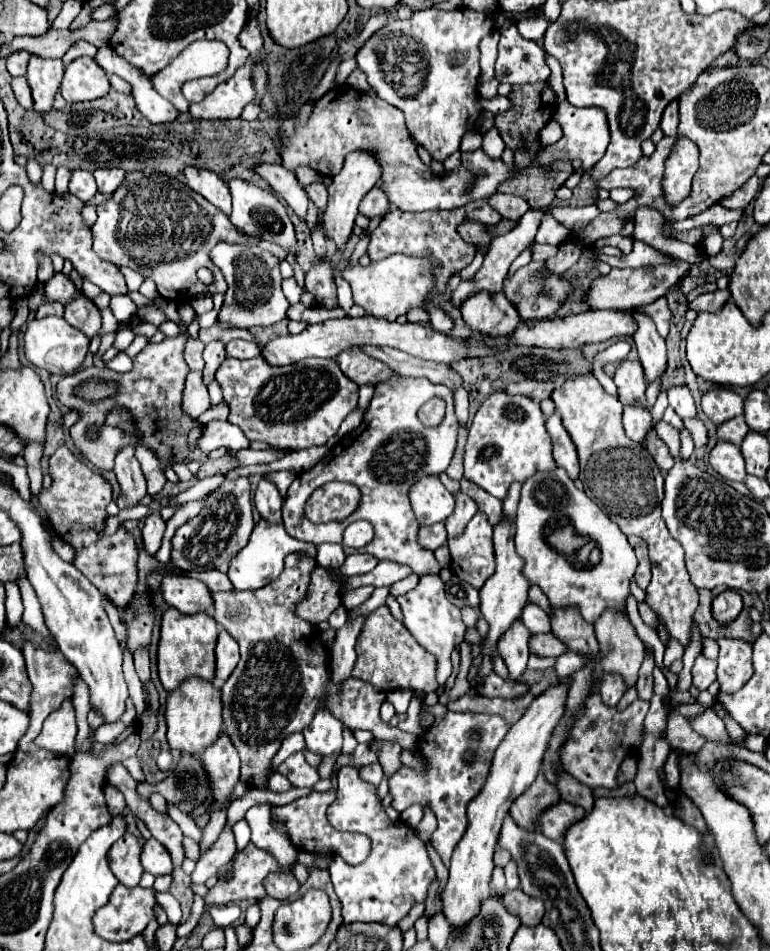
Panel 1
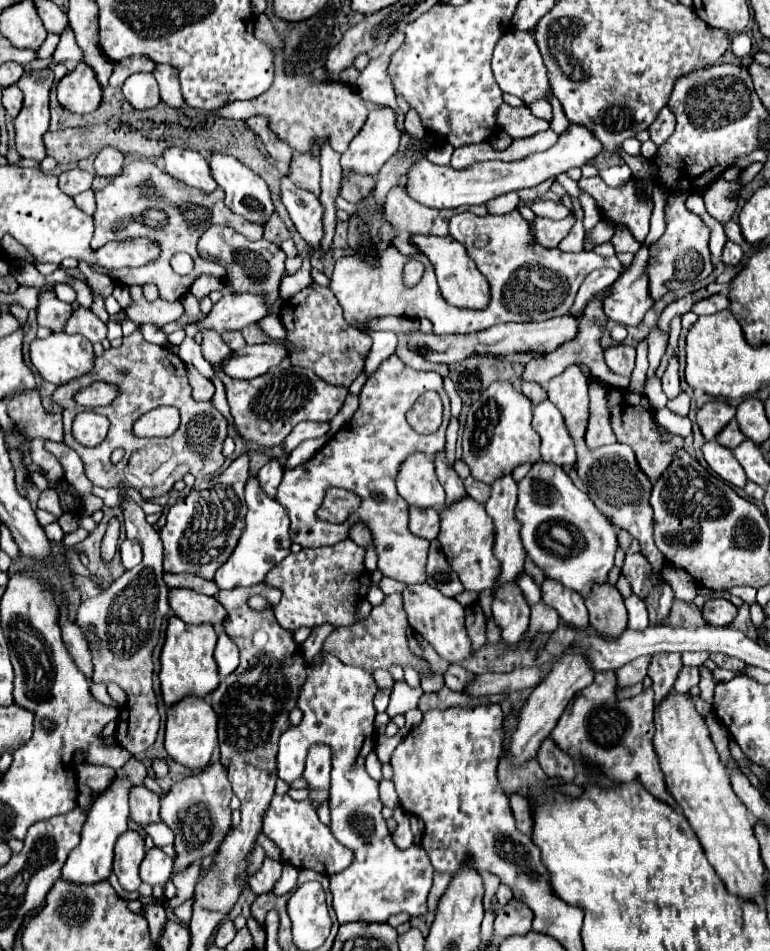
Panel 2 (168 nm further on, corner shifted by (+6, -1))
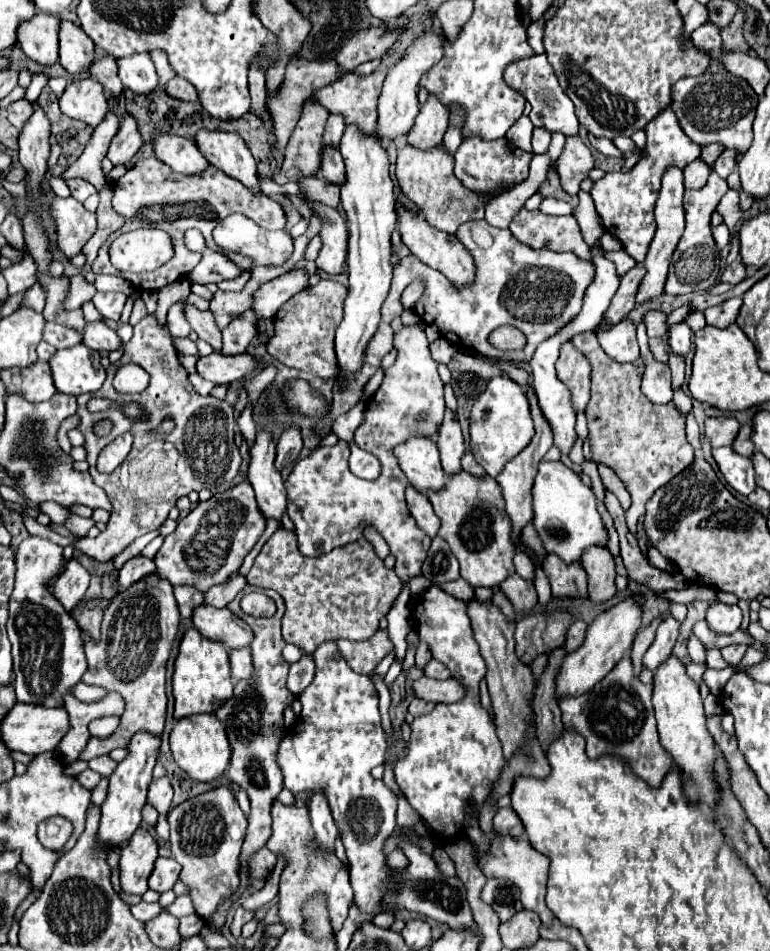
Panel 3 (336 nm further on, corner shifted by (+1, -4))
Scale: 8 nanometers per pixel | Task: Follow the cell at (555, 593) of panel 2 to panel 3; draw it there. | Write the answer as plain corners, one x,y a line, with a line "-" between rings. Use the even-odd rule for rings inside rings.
547,555
543,563
543,571
551,583
553,597
569,597
569,599
585,599
587,597
587,575
579,563
563,563
557,555

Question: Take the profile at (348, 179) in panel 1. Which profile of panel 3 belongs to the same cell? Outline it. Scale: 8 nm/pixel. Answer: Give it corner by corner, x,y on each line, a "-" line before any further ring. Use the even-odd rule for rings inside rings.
427,31
423,37
419,37
401,57
401,61
397,65
393,65
387,73
387,79
383,83
383,93
379,97
379,119
377,119
377,129
375,135
379,135
379,139
405,139
413,127
413,121
419,113
419,101
417,101
417,83
421,79
421,75
425,71
429,71
429,67
433,63
437,63
443,57
443,49
441,49
441,39
437,35
433,35
431,31

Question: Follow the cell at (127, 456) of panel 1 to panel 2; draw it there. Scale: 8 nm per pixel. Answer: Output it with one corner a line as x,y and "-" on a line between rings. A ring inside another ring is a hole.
126,494
120,496
120,508
124,514
126,536
128,540
140,542
144,550
144,558
136,568
122,574
98,596
84,600
78,608
76,624
82,630
92,626
94,634
98,636
98,644
90,646
92,664
94,664
92,682
102,682
102,684
114,682
128,694
128,702
124,704
118,716
118,728
114,740
130,754
142,754
154,744
160,726
158,702
152,686
152,672
154,672
152,652
154,646
158,644
162,622
170,610
170,604
168,604
168,586
162,580
164,576
162,540
158,532
146,522
142,508

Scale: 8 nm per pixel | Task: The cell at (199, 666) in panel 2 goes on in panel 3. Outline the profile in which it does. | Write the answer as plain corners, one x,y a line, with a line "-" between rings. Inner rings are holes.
187,629
179,643
179,655
175,659
173,673
173,697
175,719
193,713
213,713
217,707
233,695
233,679
229,671
229,653
223,643
211,643
197,629

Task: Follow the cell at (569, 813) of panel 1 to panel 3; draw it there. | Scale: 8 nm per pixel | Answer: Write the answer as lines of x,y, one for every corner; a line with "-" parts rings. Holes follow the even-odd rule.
503,807
495,813
493,817
493,827
501,833
511,833
515,839
523,839
525,837
525,827
519,819
519,815
511,809
511,807

